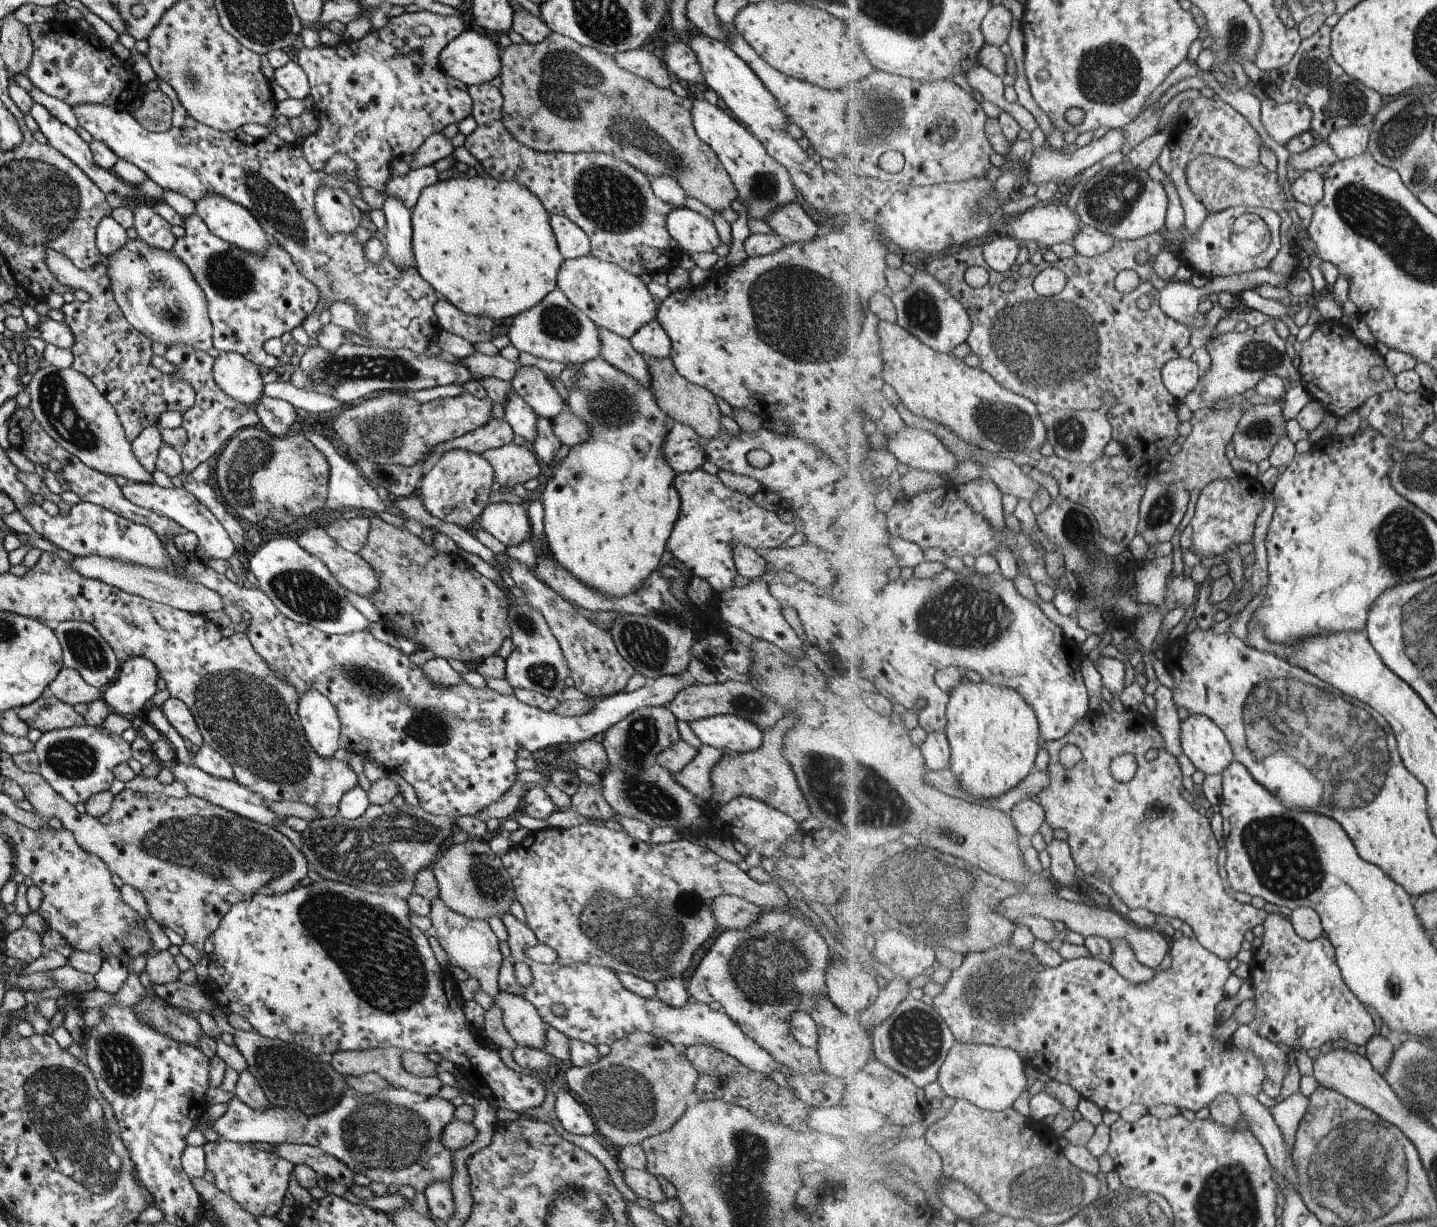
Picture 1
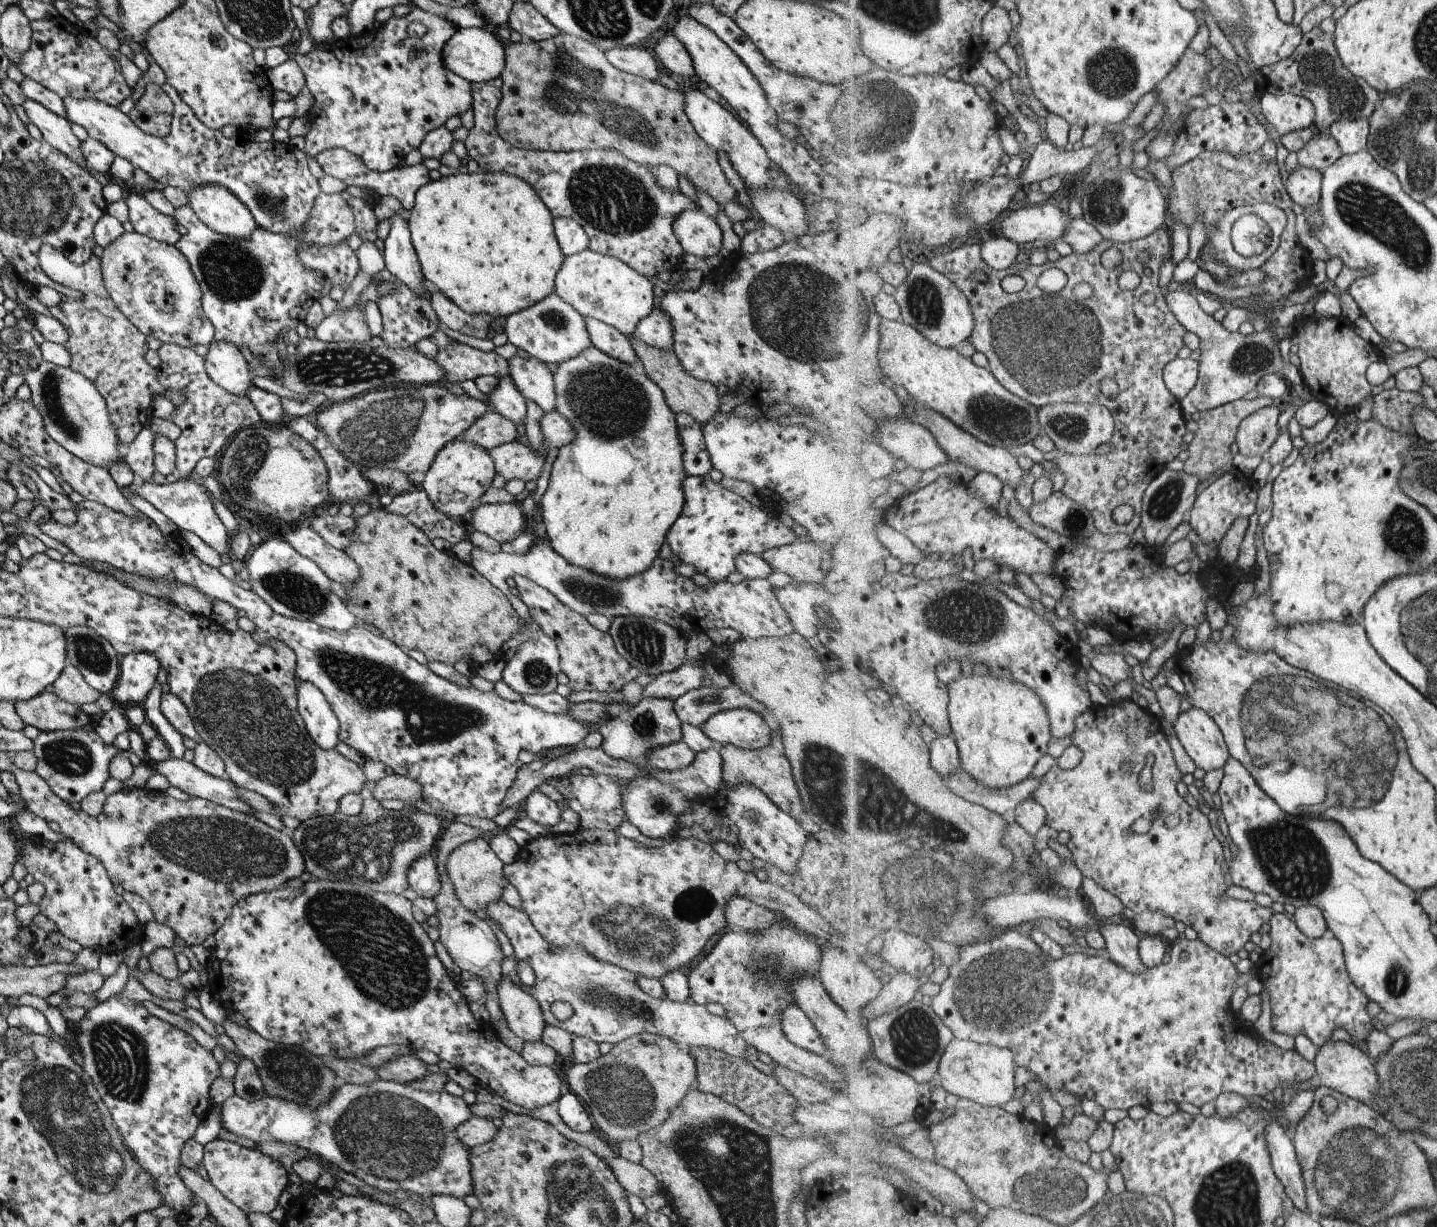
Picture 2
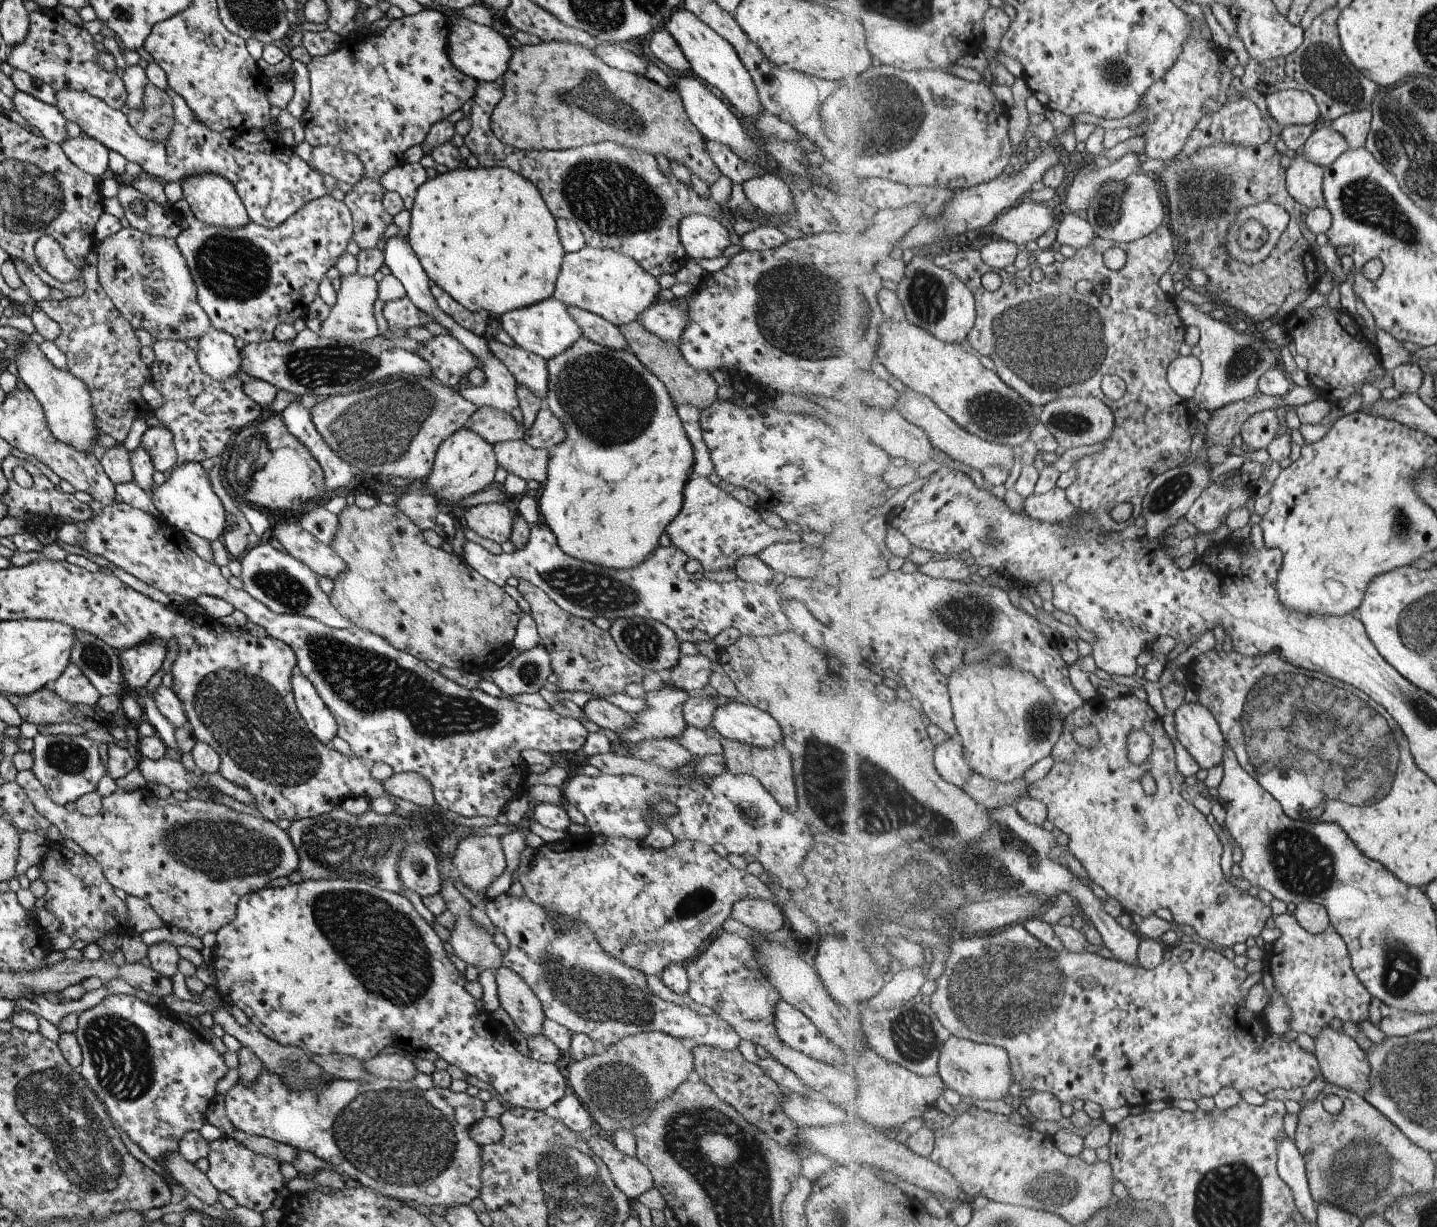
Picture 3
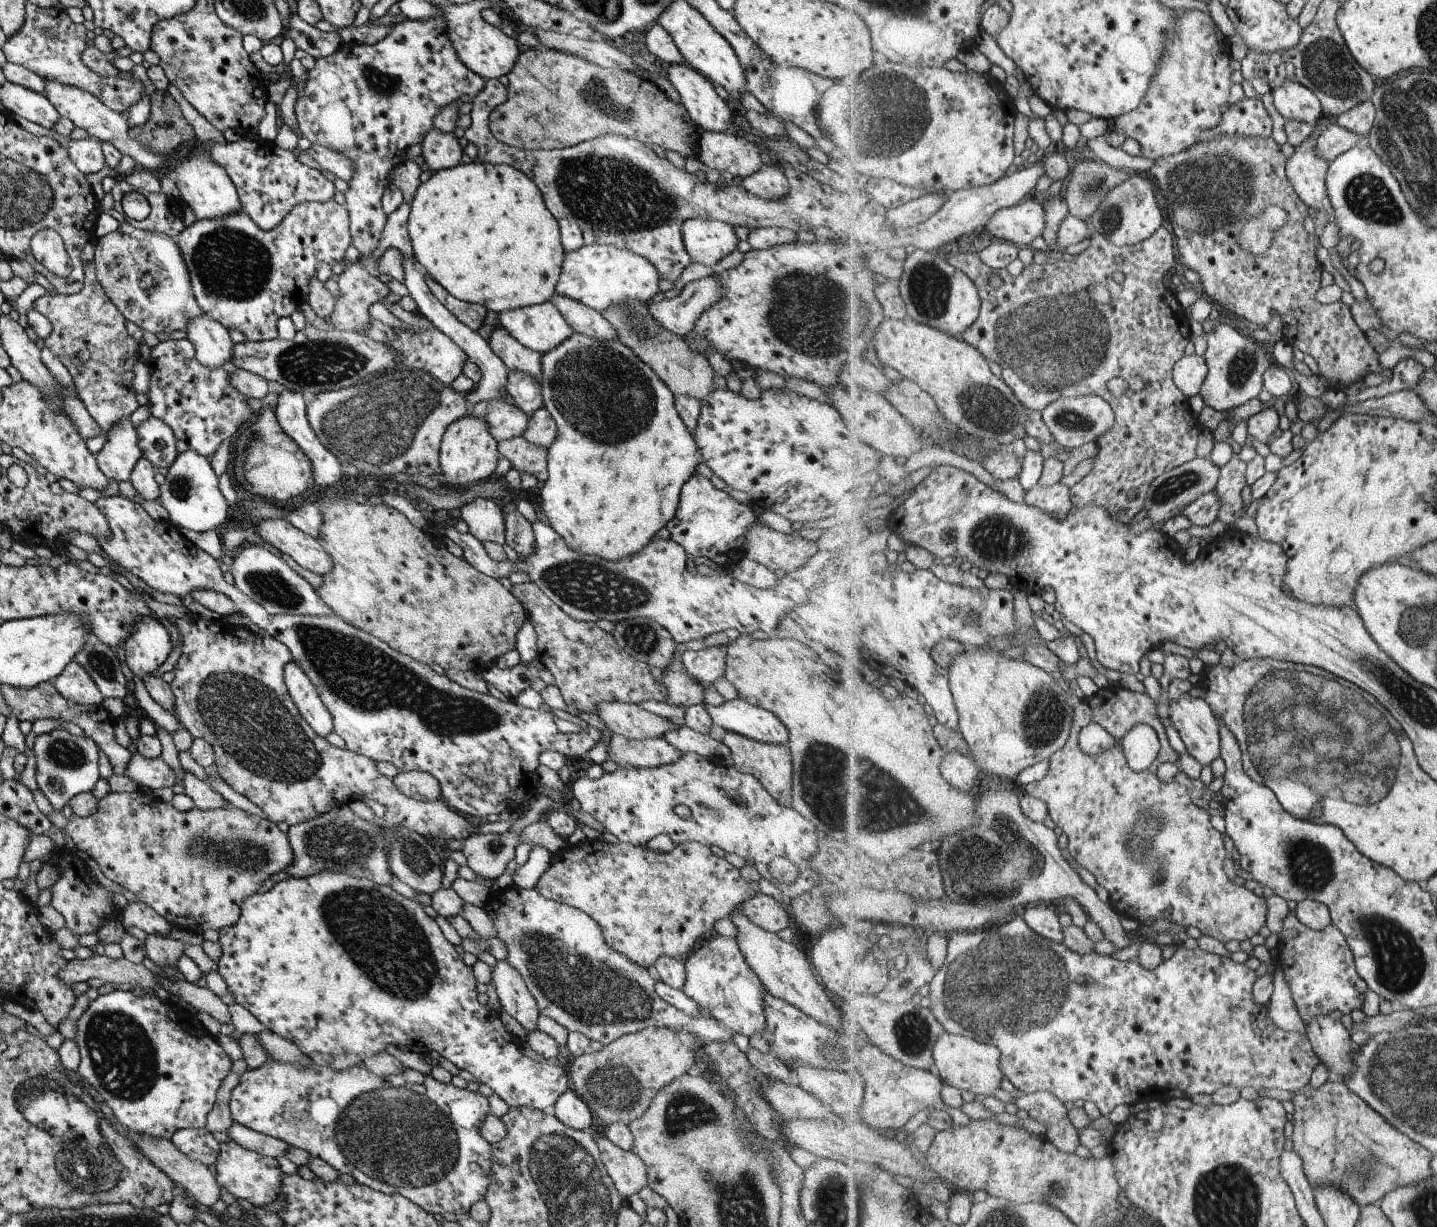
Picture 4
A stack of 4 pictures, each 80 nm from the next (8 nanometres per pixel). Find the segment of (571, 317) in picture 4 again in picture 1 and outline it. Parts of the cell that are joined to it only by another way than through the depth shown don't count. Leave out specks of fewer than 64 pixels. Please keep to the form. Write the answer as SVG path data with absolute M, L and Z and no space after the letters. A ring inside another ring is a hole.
M597 327L599 332L599 344L601 344L601 357L617 368L623 374L629 374L635 382L639 382L643 388L650 390L651 380L649 380L649 370L642 356L639 356L628 340L619 338L617 334Z

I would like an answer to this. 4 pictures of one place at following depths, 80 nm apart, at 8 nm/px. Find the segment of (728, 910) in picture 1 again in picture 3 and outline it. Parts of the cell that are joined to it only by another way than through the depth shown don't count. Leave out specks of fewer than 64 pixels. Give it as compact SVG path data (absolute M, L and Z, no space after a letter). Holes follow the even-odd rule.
M745 898L731 906L730 917L733 920L757 930L757 932L775 932L785 923L781 908L767 900Z

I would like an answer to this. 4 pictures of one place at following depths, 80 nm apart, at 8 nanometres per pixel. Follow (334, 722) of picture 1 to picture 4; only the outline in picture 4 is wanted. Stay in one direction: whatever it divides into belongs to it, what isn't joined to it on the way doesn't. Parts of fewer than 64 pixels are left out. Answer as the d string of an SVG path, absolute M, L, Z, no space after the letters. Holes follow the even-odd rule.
M292 660L282 668L282 677L293 704L303 720L320 737L332 731L332 716L319 700L315 687Z

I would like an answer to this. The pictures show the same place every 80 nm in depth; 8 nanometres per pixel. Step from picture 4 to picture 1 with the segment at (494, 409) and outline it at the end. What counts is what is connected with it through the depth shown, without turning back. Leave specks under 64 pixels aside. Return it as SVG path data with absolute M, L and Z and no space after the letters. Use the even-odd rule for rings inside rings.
M490 418L476 430L464 433L458 438L440 443L433 452L443 455L450 449L462 449L481 455L485 450L507 445L514 437L511 428L502 419Z

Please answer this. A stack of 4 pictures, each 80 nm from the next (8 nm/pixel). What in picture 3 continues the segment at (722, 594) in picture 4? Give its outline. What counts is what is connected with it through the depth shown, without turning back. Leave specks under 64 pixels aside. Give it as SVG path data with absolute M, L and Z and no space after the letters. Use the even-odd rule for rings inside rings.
M544 525L529 526L529 535L527 544L521 550L513 551L511 554L498 554L497 556L487 552L475 544L475 542L465 541L463 544L462 561L472 570L475 570L482 578L493 582L495 586L503 588L506 579L513 577L522 579L533 586L543 590L548 598L551 598L567 614L576 618L588 619L603 617L611 622L616 618L645 618L655 620L669 630L673 630L675 638L679 643L698 641L711 641L712 637L719 634L726 628L735 628L741 635L751 637L765 637L783 634L790 627L787 618L784 616L781 608L781 598L777 590L770 584L755 584L755 582L742 582L740 579L731 580L731 582L713 582L713 580L695 580L692 574L687 574L683 566L688 562L687 556L675 546L658 545L653 548L653 552L645 558L641 564L629 570L611 570L603 568L589 562L575 560L559 550L559 546L554 543L553 534Z

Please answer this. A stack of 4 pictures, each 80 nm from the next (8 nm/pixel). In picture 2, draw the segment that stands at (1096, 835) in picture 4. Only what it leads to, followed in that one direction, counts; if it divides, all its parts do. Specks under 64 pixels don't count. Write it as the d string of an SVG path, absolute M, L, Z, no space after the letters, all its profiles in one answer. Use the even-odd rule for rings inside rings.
M1123 700L1118 703L1110 703L1109 706L1101 706L1101 704L1093 704L1091 710L1087 710L1085 714L1081 714L1076 720L1075 734L1071 734L1065 738L1053 738L1049 746L1049 754L1055 759L1061 758L1063 752L1073 745L1077 747L1082 753L1082 759L1080 763L1072 770L1063 770L1059 766L1053 766L1050 772L1041 779L1041 786L1035 790L1033 798L1036 802L1039 802L1043 808L1045 808L1048 816L1046 825L1057 832L1066 831L1071 835L1068 842L1068 849L1072 853L1072 857L1075 861L1075 865L1078 870L1085 876L1093 881L1104 890L1112 893L1115 897L1119 898L1125 908L1130 909L1136 914L1142 912L1160 912L1167 917L1170 917L1174 922L1182 922L1185 926L1191 926L1198 934L1198 939L1205 942L1210 948L1217 950L1224 956L1229 954L1237 954L1239 950L1251 940L1251 936L1255 933L1259 933L1261 926L1265 923L1270 923L1273 917L1274 910L1269 908L1263 908L1259 906L1257 902L1243 902L1243 900L1235 900L1235 898L1229 898L1225 891L1229 888L1227 880L1225 880L1225 872L1223 872L1223 851L1225 846L1221 846L1219 838L1213 834L1213 828L1209 824L1209 818L1199 810L1199 808L1193 808L1181 794L1179 794L1178 787L1179 782L1183 780L1183 772L1179 770L1177 760L1174 756L1173 748L1171 747L1168 735L1162 727L1163 720L1149 711L1149 709L1143 709L1137 702L1133 700ZM1145 752L1151 753L1155 757L1154 764L1152 766L1152 783L1150 791L1145 790L1139 784L1139 774L1144 767L1144 755ZM1129 762L1133 768L1127 772L1123 770L1121 766Z

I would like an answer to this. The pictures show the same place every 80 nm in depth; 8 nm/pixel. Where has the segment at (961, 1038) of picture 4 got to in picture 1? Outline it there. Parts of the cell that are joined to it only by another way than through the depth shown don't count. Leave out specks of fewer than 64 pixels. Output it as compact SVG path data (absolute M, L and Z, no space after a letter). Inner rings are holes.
M955 1042L955 1046L951 1048L947 1060L943 1064L940 1071L939 1084L944 1093L955 1100L965 1099L981 1108L991 1112L1005 1112L1012 1108L1015 1100L1021 1096L1023 1091L1027 1091L1027 1076L1023 1072L1025 1062L1017 1051L1008 1047L1001 1047L987 1044L973 1044L965 1042Z

